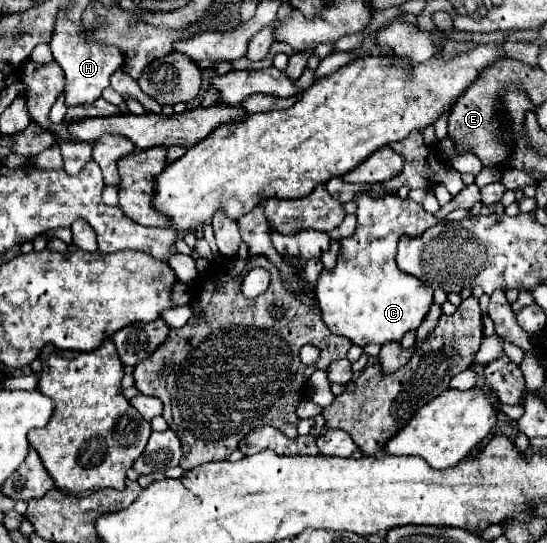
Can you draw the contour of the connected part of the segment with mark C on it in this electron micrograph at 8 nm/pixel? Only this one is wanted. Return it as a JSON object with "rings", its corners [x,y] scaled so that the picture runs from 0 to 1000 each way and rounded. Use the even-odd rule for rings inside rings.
{"rings":[[[660,350],[645,372],[653,376],[653,420],[645,435],[620,446],[623,457],[612,494],[590,497],[576,523],[587,589],[609,615],[634,619],[653,637],[733,626],[740,611],[759,608],[773,593],[792,560],[792,534],[726,494],[726,442],[733,435],[770,435],[799,413],[799,401],[770,376],[751,365],[737,368],[726,357],[678,365],[671,350]]]}

